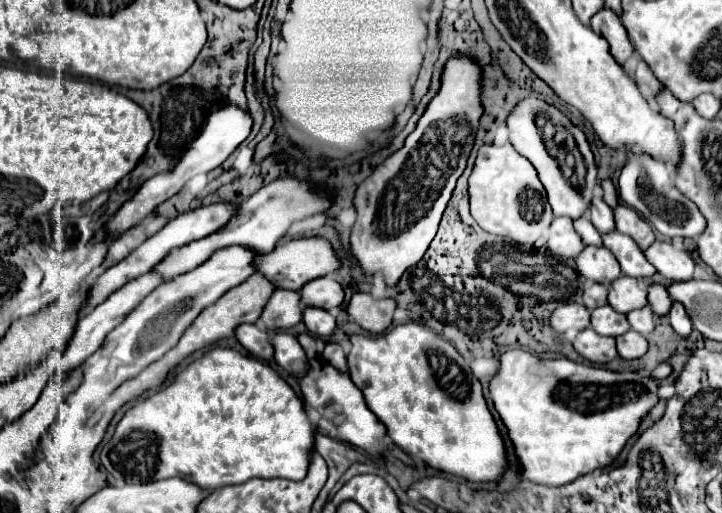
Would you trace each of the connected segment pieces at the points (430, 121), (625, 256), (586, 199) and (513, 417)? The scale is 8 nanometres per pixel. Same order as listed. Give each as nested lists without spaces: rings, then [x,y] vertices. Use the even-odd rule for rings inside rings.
[[[460,54],[450,58],[442,74],[442,88],[438,96],[428,104],[416,130],[406,138],[404,146],[398,152],[394,152],[390,158],[386,158],[372,172],[372,176],[366,178],[356,190],[354,208],[358,216],[350,234],[350,254],[358,260],[364,274],[374,276],[380,272],[384,276],[386,286],[396,286],[402,274],[410,266],[416,266],[422,260],[424,252],[428,250],[438,230],[442,212],[450,200],[456,180],[464,172],[466,160],[474,144],[474,134],[482,114],[478,84],[480,84],[480,68],[474,62],[470,62],[470,58]]]
[[[612,232],[604,238],[604,246],[614,254],[614,258],[618,260],[622,274],[624,276],[632,276],[632,278],[650,278],[656,274],[656,268],[644,258],[644,254],[640,252],[640,248],[636,246],[636,242],[620,232]]]
[[[524,98],[508,116],[508,128],[510,128],[510,142],[512,146],[524,154],[534,168],[538,170],[538,176],[546,188],[548,202],[552,206],[554,216],[568,216],[572,220],[582,218],[592,202],[592,190],[596,186],[596,162],[590,152],[590,146],[586,142],[586,136],[570,124],[570,120],[560,110],[556,112],[550,104],[536,104],[536,98]],[[540,120],[548,120],[548,124],[556,124],[560,128],[560,136],[548,144],[544,140],[544,132],[540,132]]]
[[[508,350],[500,356],[500,372],[490,382],[490,398],[514,442],[524,478],[534,484],[562,486],[592,470],[610,466],[620,456],[628,440],[638,432],[642,418],[658,404],[658,382],[646,372],[612,372],[576,364],[568,358],[538,360],[524,350]]]

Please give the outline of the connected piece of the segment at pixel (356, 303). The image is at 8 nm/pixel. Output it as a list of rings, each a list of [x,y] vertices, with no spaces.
[[[356,292],[348,302],[348,316],[366,332],[380,334],[392,324],[396,302],[394,300],[372,300],[370,294]]]

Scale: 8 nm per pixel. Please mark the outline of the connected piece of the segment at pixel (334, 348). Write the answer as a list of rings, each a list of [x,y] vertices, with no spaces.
[[[327,342],[324,351],[324,358],[337,370],[345,372],[347,370],[346,354],[342,347],[337,343]]]

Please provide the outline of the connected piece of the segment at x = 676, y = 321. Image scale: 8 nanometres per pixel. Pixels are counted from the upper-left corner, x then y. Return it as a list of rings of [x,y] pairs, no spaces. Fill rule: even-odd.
[[[674,302],[670,312],[668,312],[668,318],[670,318],[670,324],[672,324],[672,328],[674,328],[674,332],[678,336],[688,338],[692,334],[692,322],[690,322],[690,318],[688,318],[688,314],[686,314],[682,304]]]

